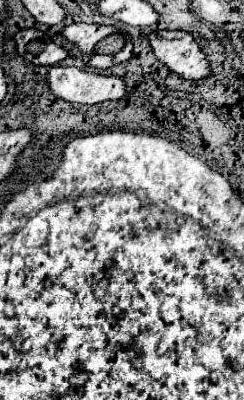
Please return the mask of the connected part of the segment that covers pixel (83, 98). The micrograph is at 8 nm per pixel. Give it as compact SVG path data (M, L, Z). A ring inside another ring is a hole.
M52 66L46 74L46 80L56 98L80 106L120 100L126 96L126 84L122 82L122 78L104 76L80 68Z

